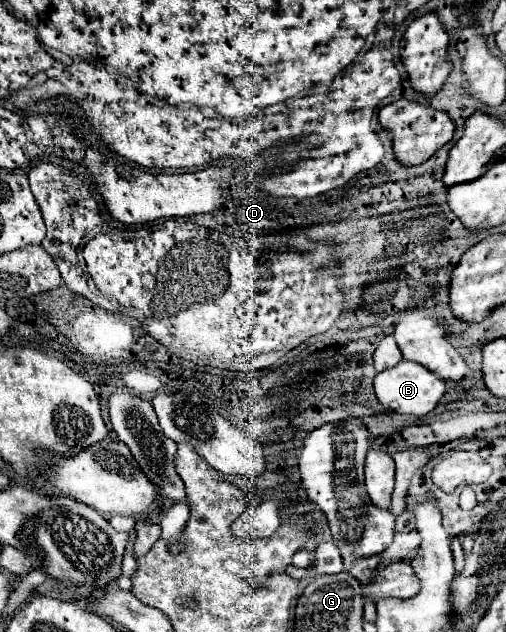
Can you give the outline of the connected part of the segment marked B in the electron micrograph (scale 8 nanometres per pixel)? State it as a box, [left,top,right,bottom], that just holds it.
[374,359,446,417]

